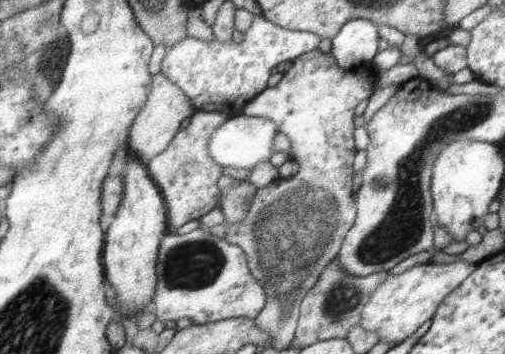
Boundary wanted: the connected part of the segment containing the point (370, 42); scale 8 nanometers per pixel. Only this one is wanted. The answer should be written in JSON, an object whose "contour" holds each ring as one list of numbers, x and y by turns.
{"contour":[[354,19,342,27,334,39,334,57,344,71,356,71,364,65,374,63,380,45,380,25,370,19]]}

